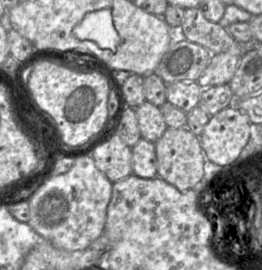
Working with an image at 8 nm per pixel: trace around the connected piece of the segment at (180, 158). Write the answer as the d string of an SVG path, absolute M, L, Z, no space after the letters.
M167 127L154 145L156 176L180 191L193 189L202 179L205 156L199 137L186 127Z

